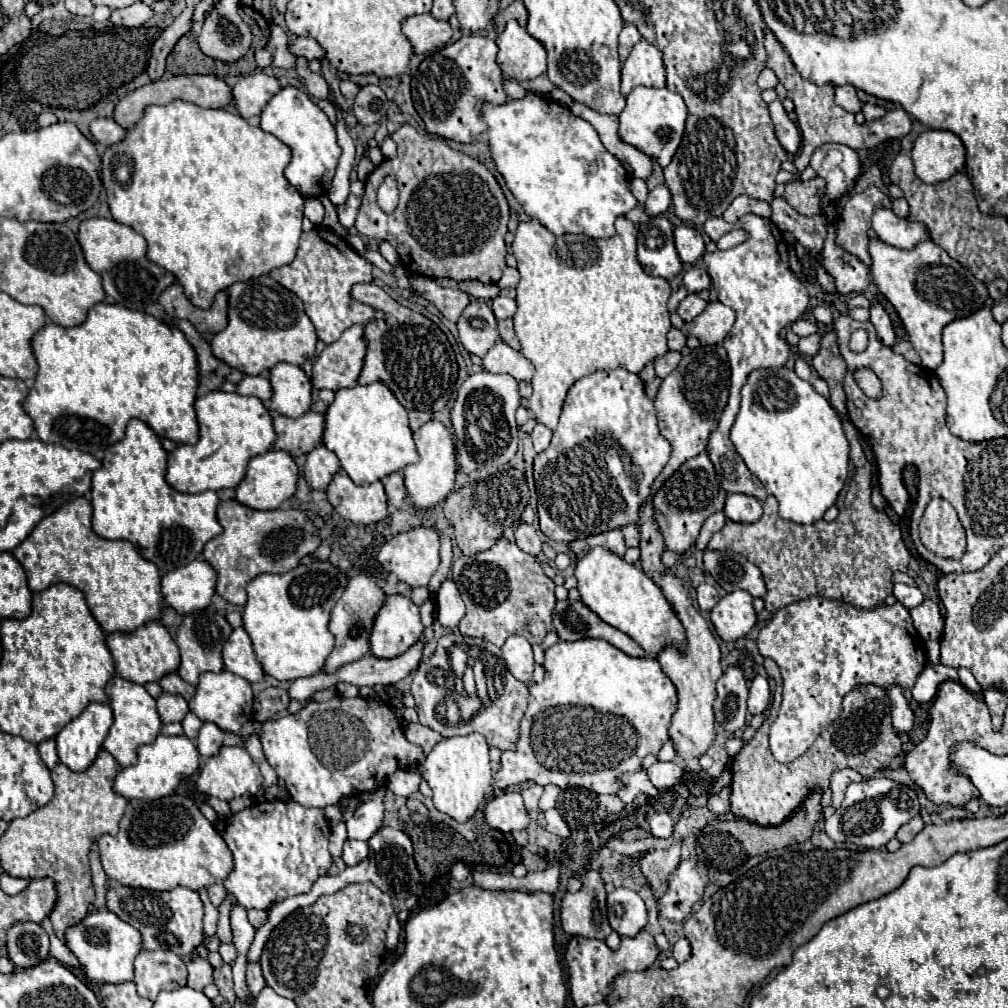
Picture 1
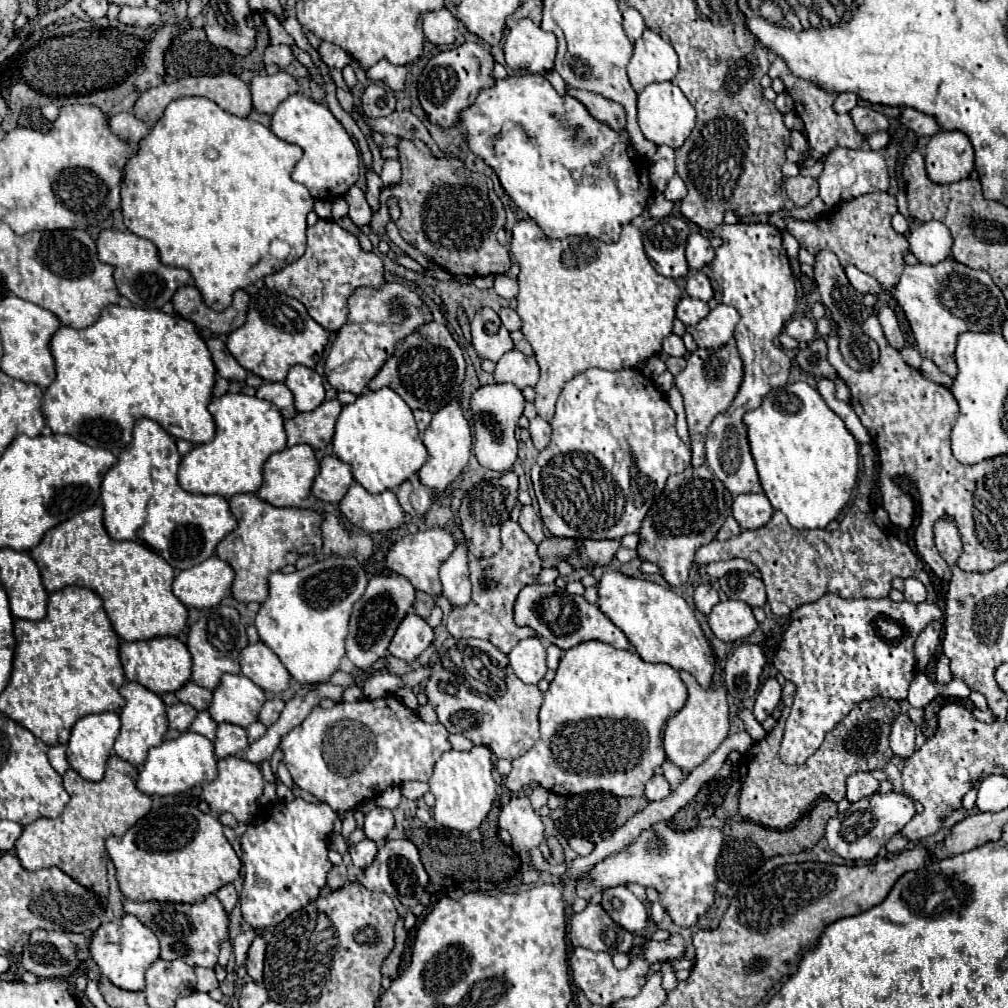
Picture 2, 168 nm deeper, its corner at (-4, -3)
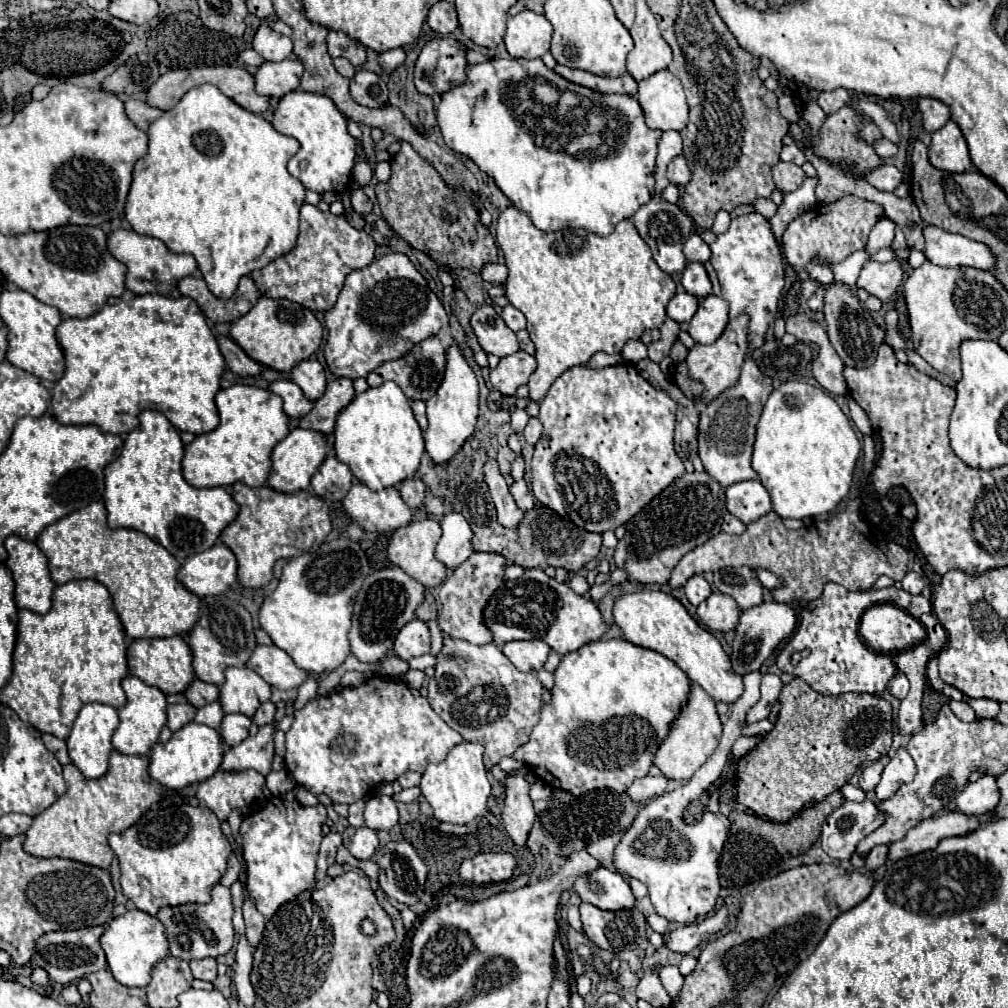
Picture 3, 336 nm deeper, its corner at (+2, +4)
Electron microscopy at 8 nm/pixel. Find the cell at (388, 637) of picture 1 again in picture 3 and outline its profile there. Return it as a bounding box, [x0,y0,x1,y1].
[395,619,431,661]

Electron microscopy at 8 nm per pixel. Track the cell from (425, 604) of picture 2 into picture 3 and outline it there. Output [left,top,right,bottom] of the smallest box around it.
[415,593,437,623]

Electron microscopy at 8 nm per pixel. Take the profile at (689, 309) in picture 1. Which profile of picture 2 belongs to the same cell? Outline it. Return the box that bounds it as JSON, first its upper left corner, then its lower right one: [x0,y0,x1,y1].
[677,298,709,326]

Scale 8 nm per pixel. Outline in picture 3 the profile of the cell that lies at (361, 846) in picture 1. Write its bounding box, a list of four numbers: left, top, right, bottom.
[349,827,379,859]

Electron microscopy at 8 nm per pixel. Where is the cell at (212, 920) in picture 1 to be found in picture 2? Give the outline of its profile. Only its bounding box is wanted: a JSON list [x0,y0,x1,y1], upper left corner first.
[195,968,219,992]

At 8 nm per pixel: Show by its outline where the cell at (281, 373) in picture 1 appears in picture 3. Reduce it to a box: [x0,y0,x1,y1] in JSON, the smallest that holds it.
[291,359,327,401]

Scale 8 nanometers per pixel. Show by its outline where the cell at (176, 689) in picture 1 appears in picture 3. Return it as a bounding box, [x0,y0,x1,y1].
[185,679,219,709]

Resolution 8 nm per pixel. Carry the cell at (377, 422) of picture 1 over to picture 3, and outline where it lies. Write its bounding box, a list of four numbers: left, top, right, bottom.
[333,381,425,491]

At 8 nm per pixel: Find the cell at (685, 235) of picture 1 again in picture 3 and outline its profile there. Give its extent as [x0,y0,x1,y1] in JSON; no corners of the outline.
[683,233,711,263]

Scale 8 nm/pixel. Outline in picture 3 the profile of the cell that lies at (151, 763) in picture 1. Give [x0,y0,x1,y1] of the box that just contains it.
[149,723,223,789]

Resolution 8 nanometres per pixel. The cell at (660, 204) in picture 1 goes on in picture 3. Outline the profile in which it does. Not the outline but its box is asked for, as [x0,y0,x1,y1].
[667,155,691,185]

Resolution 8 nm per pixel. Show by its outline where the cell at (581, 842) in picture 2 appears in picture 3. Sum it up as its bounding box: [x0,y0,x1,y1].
[587,835,619,871]

